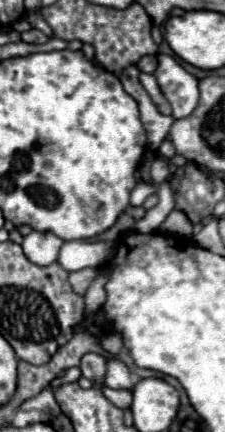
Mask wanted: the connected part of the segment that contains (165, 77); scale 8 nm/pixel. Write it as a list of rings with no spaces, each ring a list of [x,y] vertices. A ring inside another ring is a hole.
[[[157,55],[157,59],[159,67],[155,71],[155,77],[163,95],[171,103],[173,117],[181,119],[185,115],[191,115],[199,99],[197,79],[191,73],[187,73],[173,57]]]

